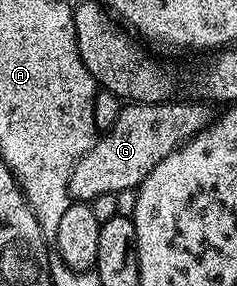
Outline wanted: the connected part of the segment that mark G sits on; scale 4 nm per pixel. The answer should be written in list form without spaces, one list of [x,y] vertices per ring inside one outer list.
[[[166,100],[149,105],[126,105],[121,111],[119,120],[115,120],[113,127],[104,131],[97,141],[93,143],[92,148],[81,157],[79,164],[75,164],[69,181],[70,199],[92,203],[95,196],[103,196],[104,194],[117,195],[124,190],[136,190],[141,181],[151,172],[151,168],[155,168],[161,160],[171,156],[173,150],[178,150],[184,142],[189,142],[200,130],[205,129],[214,121],[215,113],[213,114],[211,108],[213,106],[206,104],[204,101],[201,101],[202,103],[173,101]]]

